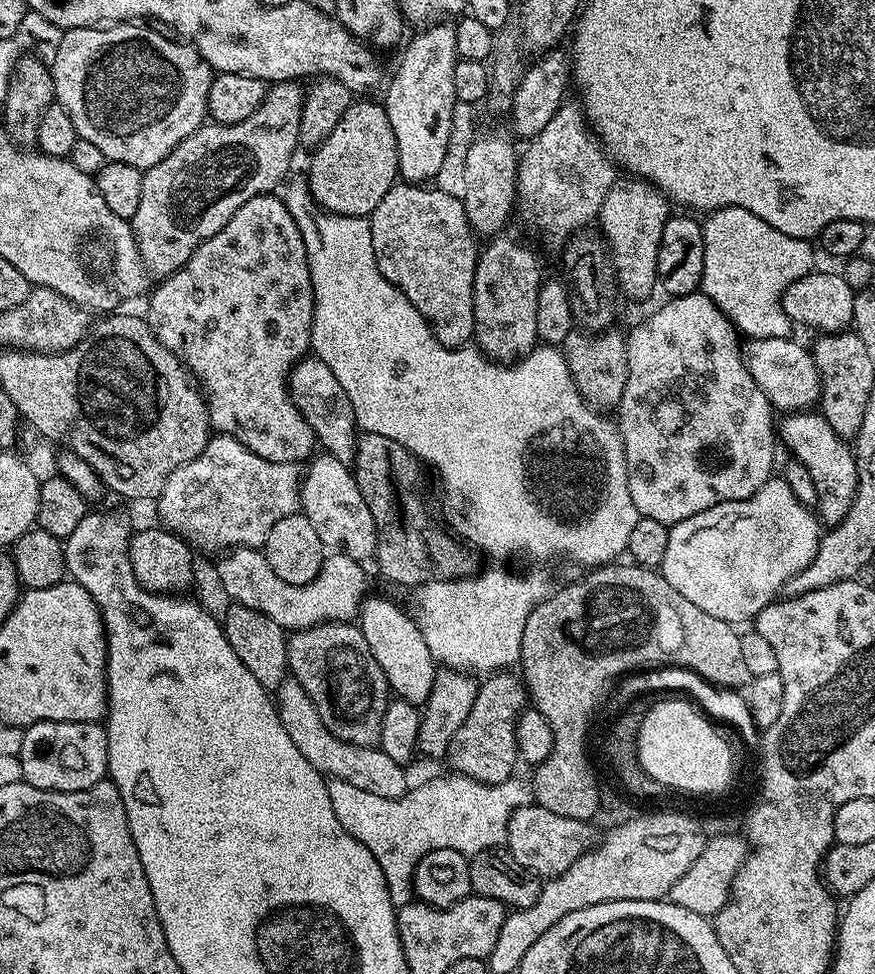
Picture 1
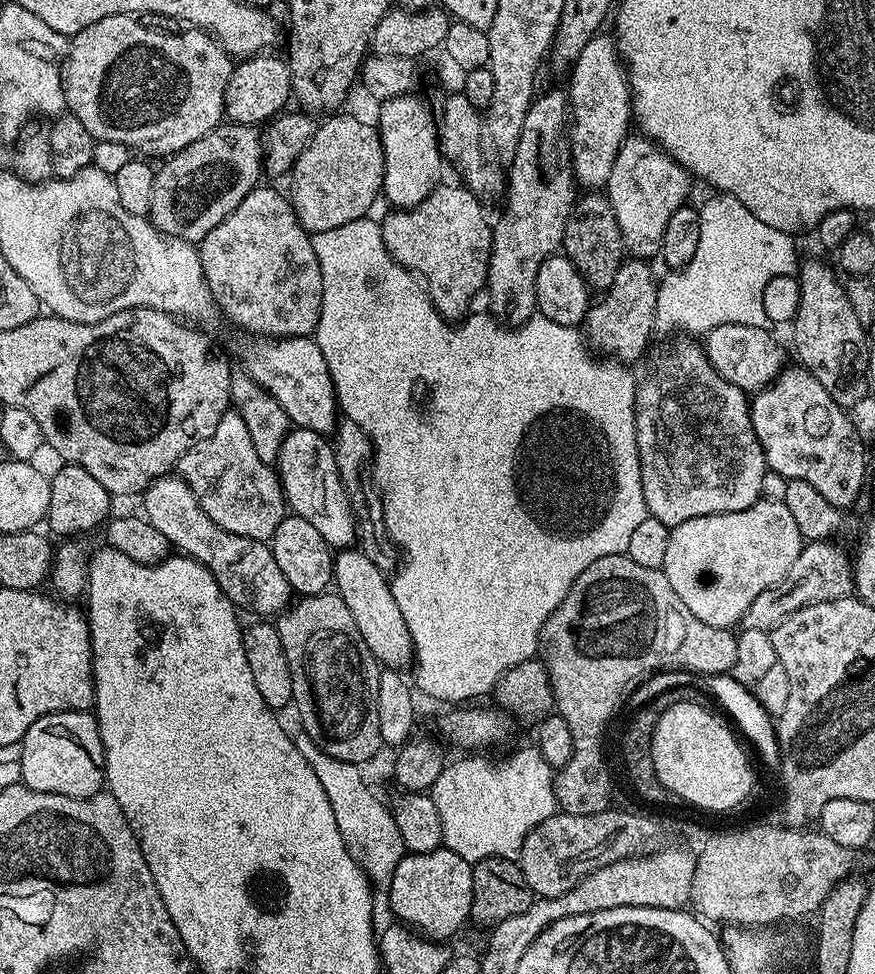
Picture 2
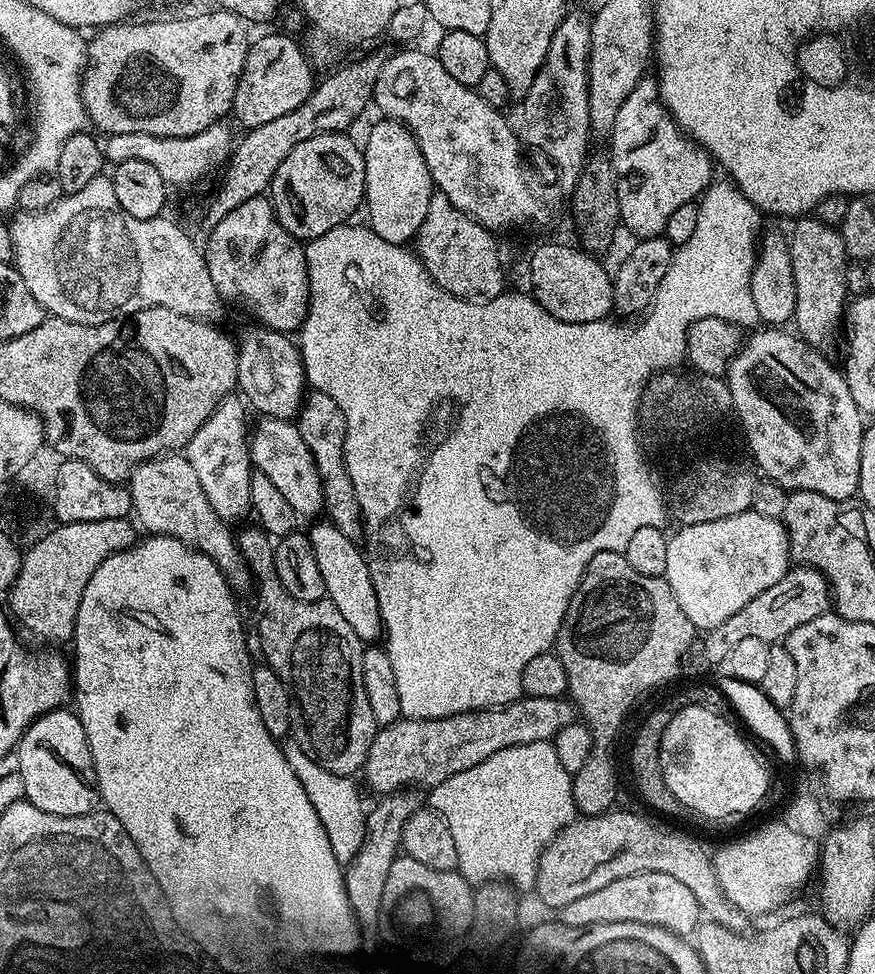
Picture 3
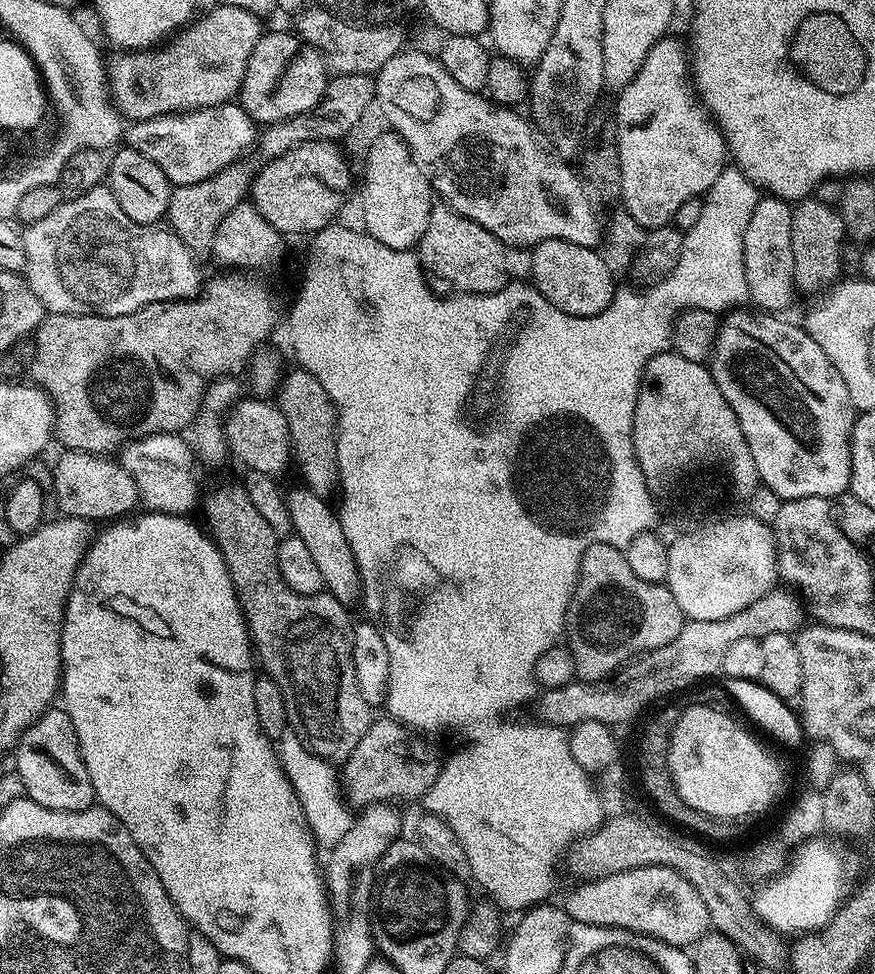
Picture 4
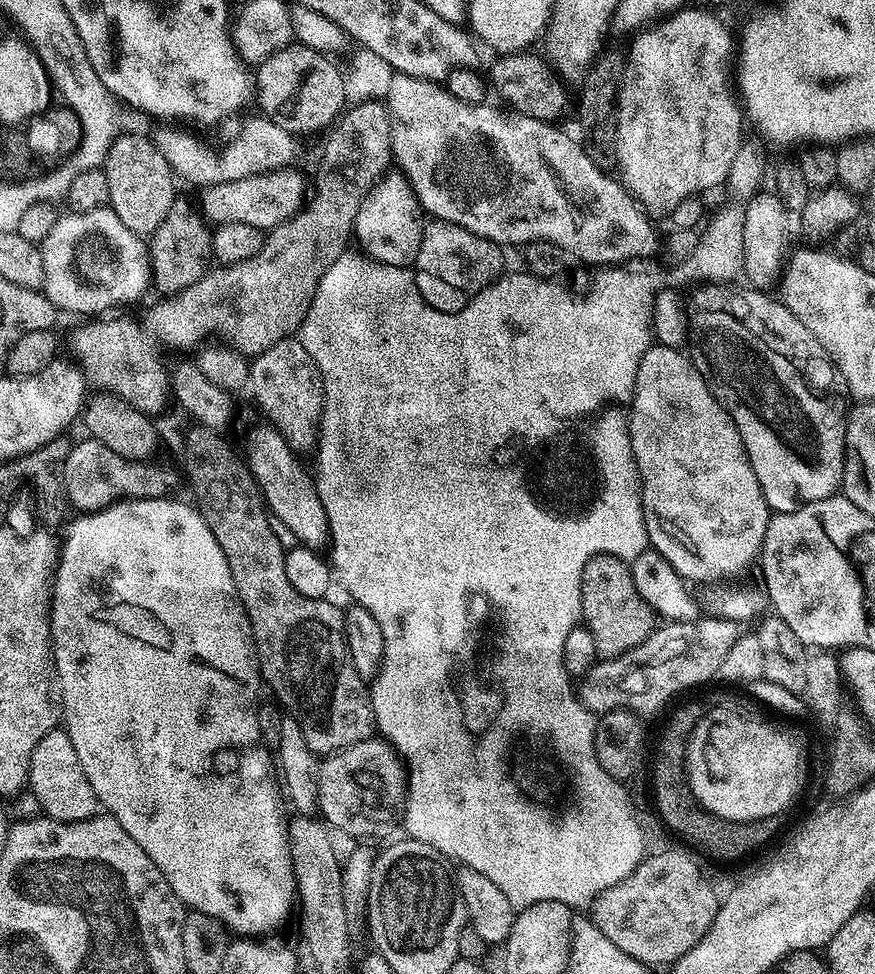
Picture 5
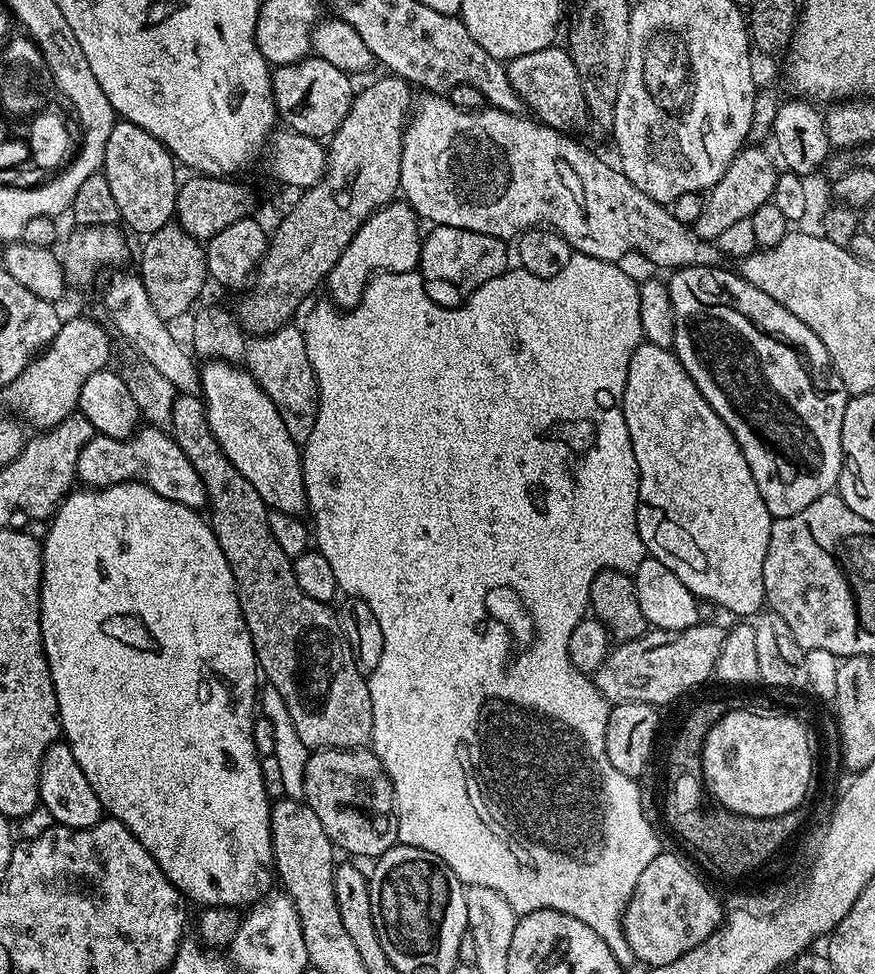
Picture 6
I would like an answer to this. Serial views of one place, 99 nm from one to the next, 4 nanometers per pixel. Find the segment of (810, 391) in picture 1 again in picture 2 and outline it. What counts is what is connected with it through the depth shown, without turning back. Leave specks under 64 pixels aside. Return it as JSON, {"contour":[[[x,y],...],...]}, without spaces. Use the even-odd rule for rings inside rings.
{"contour":[[[727,324],[712,328],[703,337],[702,347],[708,355],[708,361],[722,374],[722,378],[731,380],[744,392],[755,394],[762,388],[767,388],[786,367],[784,348],[771,336],[768,328],[758,326],[742,326]]]}

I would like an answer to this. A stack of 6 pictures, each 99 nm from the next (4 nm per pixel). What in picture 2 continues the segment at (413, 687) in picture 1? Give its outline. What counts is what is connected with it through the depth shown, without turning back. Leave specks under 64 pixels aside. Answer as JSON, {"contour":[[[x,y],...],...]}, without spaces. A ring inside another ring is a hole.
{"contour":[[[353,546],[335,553],[332,561],[332,575],[335,591],[346,602],[346,610],[354,614],[354,626],[358,626],[358,634],[362,634],[362,642],[374,654],[377,664],[388,670],[404,670],[414,660],[410,630],[406,630],[406,618],[402,618],[402,610],[398,610],[398,602],[394,602],[392,585],[389,577],[359,547]]]}

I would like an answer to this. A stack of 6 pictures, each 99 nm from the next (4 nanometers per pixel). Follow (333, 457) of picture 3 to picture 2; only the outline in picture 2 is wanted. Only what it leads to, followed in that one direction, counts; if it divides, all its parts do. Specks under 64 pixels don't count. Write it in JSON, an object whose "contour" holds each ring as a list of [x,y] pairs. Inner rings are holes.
{"contour":[[[344,418],[335,427],[334,449],[336,451],[338,474],[342,478],[344,488],[348,492],[348,500],[352,503],[352,515],[356,517],[359,528],[358,547],[360,551],[366,554],[366,558],[370,558],[370,562],[374,562],[374,566],[378,566],[378,570],[382,570],[386,574],[395,573],[398,567],[398,549],[396,544],[390,538],[388,532],[383,530],[371,532],[372,524],[376,524],[376,526],[383,525],[384,509],[380,503],[379,495],[374,491],[368,477],[374,455],[370,438],[364,433],[362,426],[358,426],[354,421]]]}

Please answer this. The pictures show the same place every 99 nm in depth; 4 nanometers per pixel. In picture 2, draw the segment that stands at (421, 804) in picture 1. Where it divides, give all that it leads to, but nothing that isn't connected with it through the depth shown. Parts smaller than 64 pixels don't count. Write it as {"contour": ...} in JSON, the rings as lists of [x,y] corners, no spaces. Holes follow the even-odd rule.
{"contour":[[[303,730],[297,731],[294,739],[300,753],[310,762],[314,774],[318,774],[318,782],[322,784],[326,798],[330,798],[330,810],[334,811],[334,822],[338,822],[347,852],[367,874],[373,889],[380,894],[387,893],[394,870],[406,854],[395,815],[368,790],[359,765],[331,758]],[[535,746],[522,749],[520,756],[512,756],[501,764],[472,764],[468,772],[462,773],[457,778],[456,788],[437,786],[431,789],[430,795],[442,818],[443,847],[469,862],[491,856],[516,860],[522,850],[522,842],[526,834],[530,834],[534,826],[538,826],[546,818],[557,815],[558,812],[554,770],[542,758],[540,749]]]}

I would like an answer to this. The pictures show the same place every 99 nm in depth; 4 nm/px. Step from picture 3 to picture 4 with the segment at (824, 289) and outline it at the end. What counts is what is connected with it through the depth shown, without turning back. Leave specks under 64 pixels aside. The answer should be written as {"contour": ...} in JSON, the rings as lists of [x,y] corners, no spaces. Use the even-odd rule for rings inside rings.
{"contour":[[[805,198],[792,208],[790,222],[791,245],[794,256],[794,279],[797,289],[820,288],[831,285],[841,275],[839,266],[840,248],[846,241],[844,223],[839,211],[826,202]]]}

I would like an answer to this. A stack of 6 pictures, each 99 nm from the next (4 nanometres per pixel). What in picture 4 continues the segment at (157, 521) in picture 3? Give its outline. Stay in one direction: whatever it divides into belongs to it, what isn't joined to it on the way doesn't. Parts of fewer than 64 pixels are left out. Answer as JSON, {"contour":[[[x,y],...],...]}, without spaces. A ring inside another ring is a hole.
{"contour":[[[159,432],[153,436],[137,436],[135,439],[127,441],[119,449],[118,463],[134,478],[134,482],[140,491],[140,499],[145,509],[153,512],[165,512],[171,516],[183,516],[191,513],[191,508],[197,507],[201,499],[201,489],[196,489],[196,468],[192,465],[194,453],[192,447],[187,444],[183,435],[174,432]]]}

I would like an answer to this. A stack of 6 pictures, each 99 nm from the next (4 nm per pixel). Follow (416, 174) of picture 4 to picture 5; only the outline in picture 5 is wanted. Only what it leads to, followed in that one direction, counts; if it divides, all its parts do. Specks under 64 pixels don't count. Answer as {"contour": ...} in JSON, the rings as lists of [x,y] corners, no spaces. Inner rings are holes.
{"contour":[[[389,170],[376,181],[360,204],[354,240],[373,260],[407,268],[415,265],[418,250],[422,246],[425,217],[422,215],[420,200],[414,194],[408,179],[399,170]]]}

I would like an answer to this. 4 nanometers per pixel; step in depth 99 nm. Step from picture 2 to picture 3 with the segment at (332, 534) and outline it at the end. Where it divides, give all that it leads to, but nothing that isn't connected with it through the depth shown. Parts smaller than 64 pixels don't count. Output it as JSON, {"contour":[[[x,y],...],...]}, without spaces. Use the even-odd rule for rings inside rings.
{"contour":[[[260,418],[255,421],[248,437],[248,453],[252,456],[252,467],[266,474],[274,485],[278,486],[283,497],[301,517],[324,512],[324,495],[318,470],[314,466],[314,454],[306,446],[299,427],[291,419],[273,420]]]}

